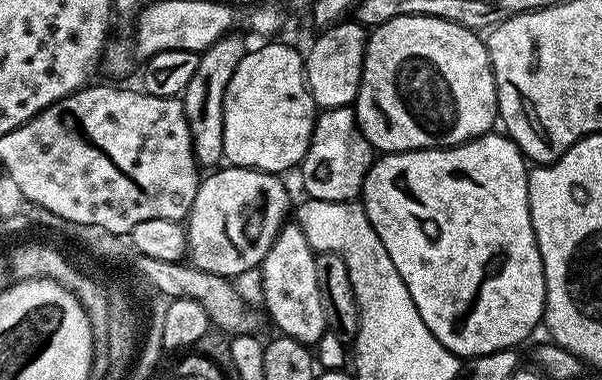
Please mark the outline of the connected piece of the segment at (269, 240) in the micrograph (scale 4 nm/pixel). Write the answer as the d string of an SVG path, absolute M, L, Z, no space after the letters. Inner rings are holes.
M230 165L220 169L201 177L186 219L186 254L191 265L202 272L235 280L242 272L259 267L266 252L270 252L270 244L274 244L278 232L289 221L288 190L279 174Z

